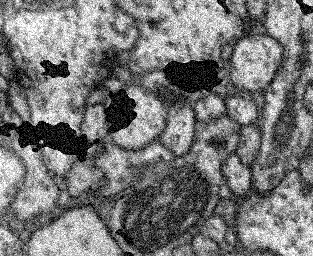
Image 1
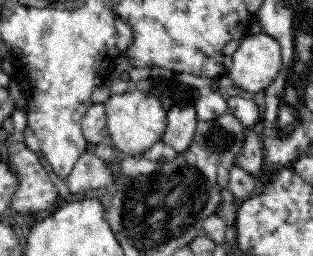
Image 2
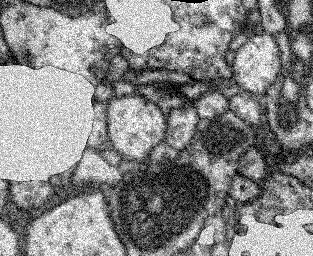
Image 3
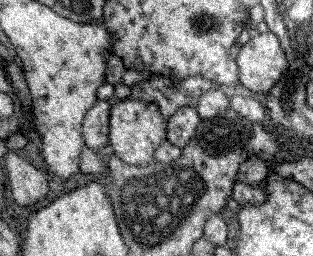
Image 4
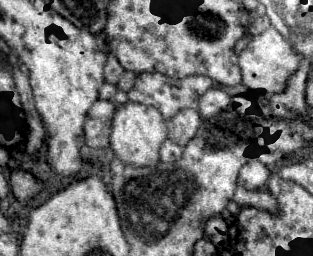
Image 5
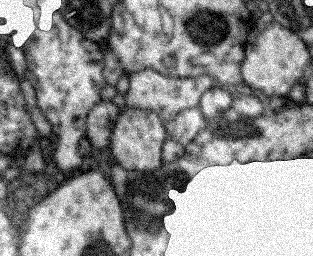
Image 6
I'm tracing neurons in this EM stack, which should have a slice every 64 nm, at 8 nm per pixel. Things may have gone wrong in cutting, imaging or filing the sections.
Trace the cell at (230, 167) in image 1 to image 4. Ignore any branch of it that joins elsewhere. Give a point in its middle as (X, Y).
(245, 195)

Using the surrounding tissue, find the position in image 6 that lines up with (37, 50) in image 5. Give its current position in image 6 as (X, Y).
(37, 50)

